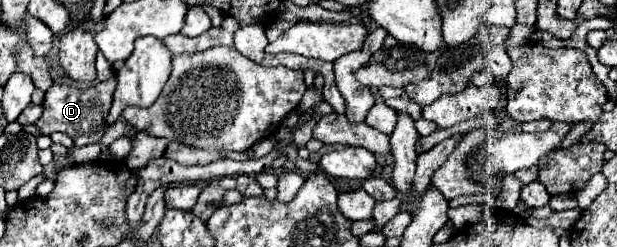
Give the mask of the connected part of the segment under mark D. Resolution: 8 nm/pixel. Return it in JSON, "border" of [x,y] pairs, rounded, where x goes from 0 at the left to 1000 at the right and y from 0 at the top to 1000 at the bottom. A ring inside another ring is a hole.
{"border":[[[186,308],[170,324],[170,332],[157,332],[154,348],[144,348],[138,364],[125,356],[125,348],[112,348],[112,340],[96,340],[96,332],[83,340],[79,372],[73,381],[70,470],[57,494],[57,510],[73,551],[79,551],[86,534],[105,534],[109,551],[118,559],[118,583],[125,599],[157,575],[167,551],[167,534],[170,534],[173,429],[180,429],[186,340],[190,340]]]}

